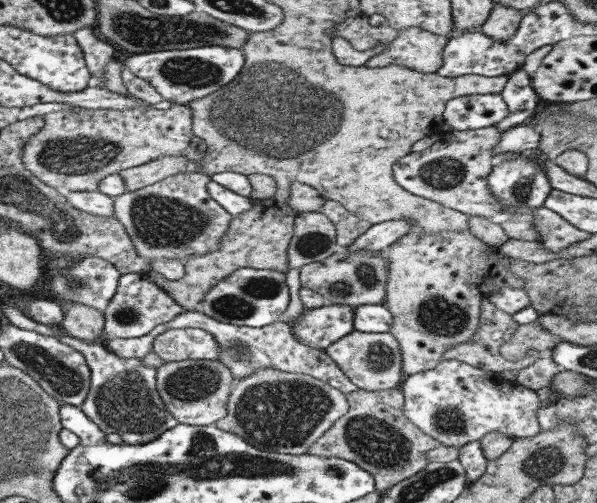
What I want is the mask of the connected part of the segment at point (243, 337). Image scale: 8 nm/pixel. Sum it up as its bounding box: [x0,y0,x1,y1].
[104,311,357,395]

